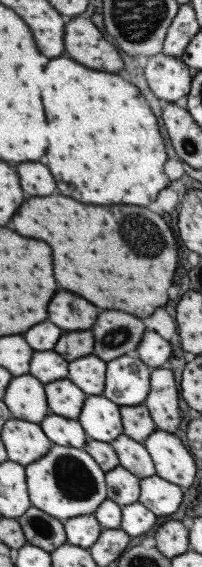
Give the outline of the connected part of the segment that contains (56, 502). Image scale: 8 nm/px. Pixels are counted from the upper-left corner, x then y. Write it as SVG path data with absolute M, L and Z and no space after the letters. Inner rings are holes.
M53 444L48 453L24 467L24 480L31 506L60 521L94 513L107 498L104 474L104 470L83 449Z

